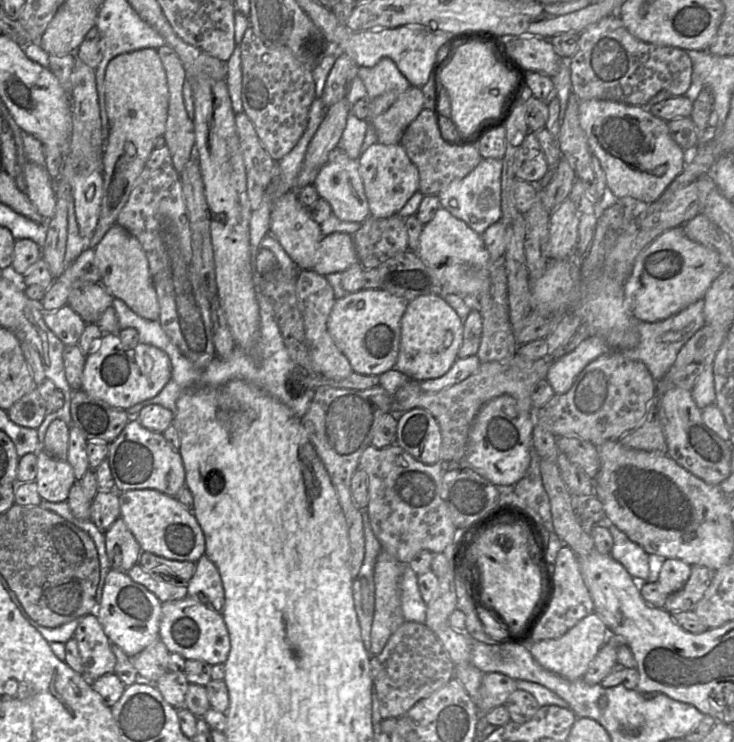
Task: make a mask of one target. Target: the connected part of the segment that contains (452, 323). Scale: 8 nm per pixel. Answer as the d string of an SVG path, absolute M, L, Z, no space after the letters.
M422 295L409 301L400 322L399 352L394 368L410 380L442 377L458 359L458 351L463 342L463 322L439 295Z

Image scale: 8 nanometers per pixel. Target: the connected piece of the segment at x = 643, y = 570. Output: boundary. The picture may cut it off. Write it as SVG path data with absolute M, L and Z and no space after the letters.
M616 526L609 528L613 538L611 557L619 562L627 572L639 583L646 582L650 577L650 567L653 562L660 562L657 556L650 556L640 545L631 541L628 536Z

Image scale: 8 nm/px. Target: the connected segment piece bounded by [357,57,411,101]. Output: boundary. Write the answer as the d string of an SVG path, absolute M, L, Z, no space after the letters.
M382 58L373 67L359 67L357 76L363 81L370 101L388 91L405 91L411 85L395 62Z

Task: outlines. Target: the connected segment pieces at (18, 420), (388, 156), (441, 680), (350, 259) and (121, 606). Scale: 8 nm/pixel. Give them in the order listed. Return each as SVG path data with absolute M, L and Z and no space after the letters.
M35 388L15 402L7 413L15 424L38 429L48 412L45 398L39 389Z
M376 142L360 154L357 161L368 201L369 217L386 218L397 214L419 189L418 170L400 144L385 145Z
M404 621L389 638L381 653L371 656L370 664L373 691L379 701L379 712L382 719L401 717L418 701L428 697L454 678L454 663L437 634L425 623Z
M334 232L324 236L319 242L312 270L325 276L335 272L342 273L356 264L359 264L359 261L352 236Z
M113 569L107 574L98 619L112 644L134 657L159 637L162 602L144 585L132 580L127 572Z

